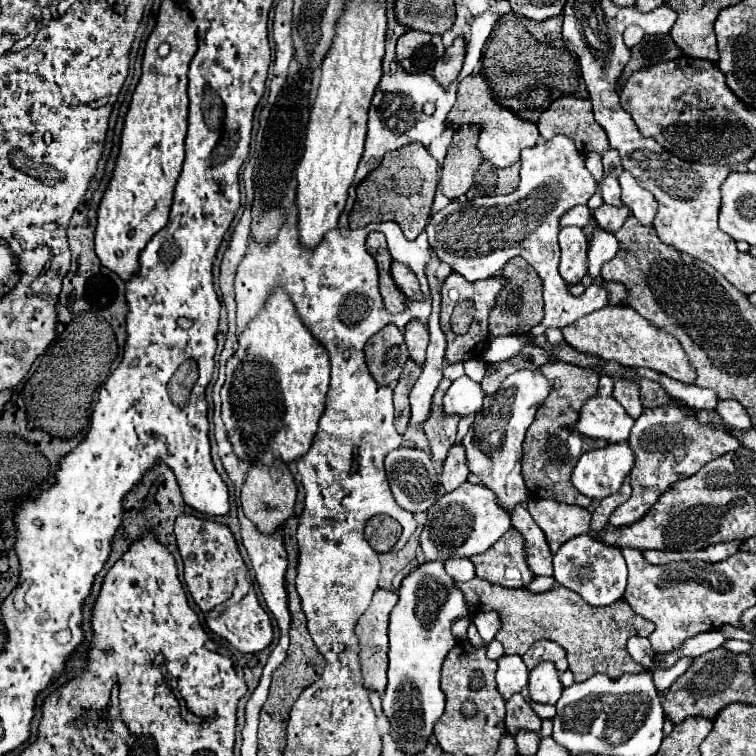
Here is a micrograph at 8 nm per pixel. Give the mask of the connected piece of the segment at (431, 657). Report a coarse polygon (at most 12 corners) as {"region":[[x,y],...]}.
{"region":[[441,561],[391,611],[383,713],[407,755],[445,709],[451,625],[471,617]]}

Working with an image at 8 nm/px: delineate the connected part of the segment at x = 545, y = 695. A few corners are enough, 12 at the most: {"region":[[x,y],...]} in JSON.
{"region":[[553,663],[529,673],[531,701],[555,705],[563,685]]}

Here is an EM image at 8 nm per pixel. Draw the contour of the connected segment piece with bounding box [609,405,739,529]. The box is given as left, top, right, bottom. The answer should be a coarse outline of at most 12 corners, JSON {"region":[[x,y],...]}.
{"region":[[683,407],[643,409],[629,445],[633,495],[611,515],[637,523],[673,483],[739,449]]}

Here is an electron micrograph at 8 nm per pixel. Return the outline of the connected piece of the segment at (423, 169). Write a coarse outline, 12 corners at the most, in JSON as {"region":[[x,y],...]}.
{"region":[[419,143],[357,185],[349,227],[429,223],[439,163]]}

